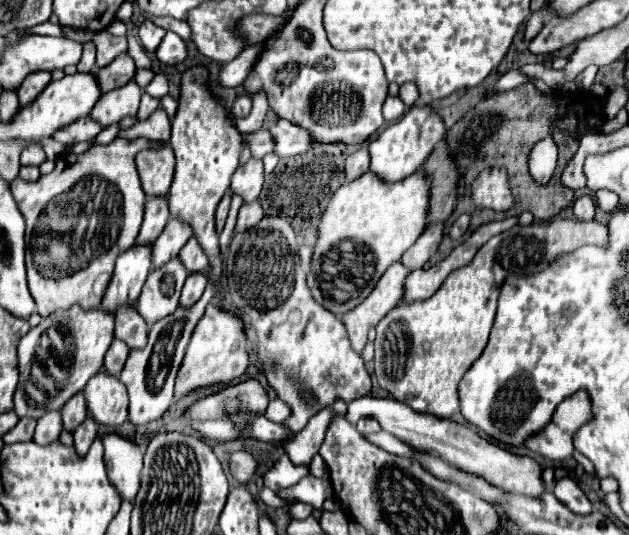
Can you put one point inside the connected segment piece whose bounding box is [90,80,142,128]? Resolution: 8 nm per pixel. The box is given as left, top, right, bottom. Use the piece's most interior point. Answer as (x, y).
(112, 106)

